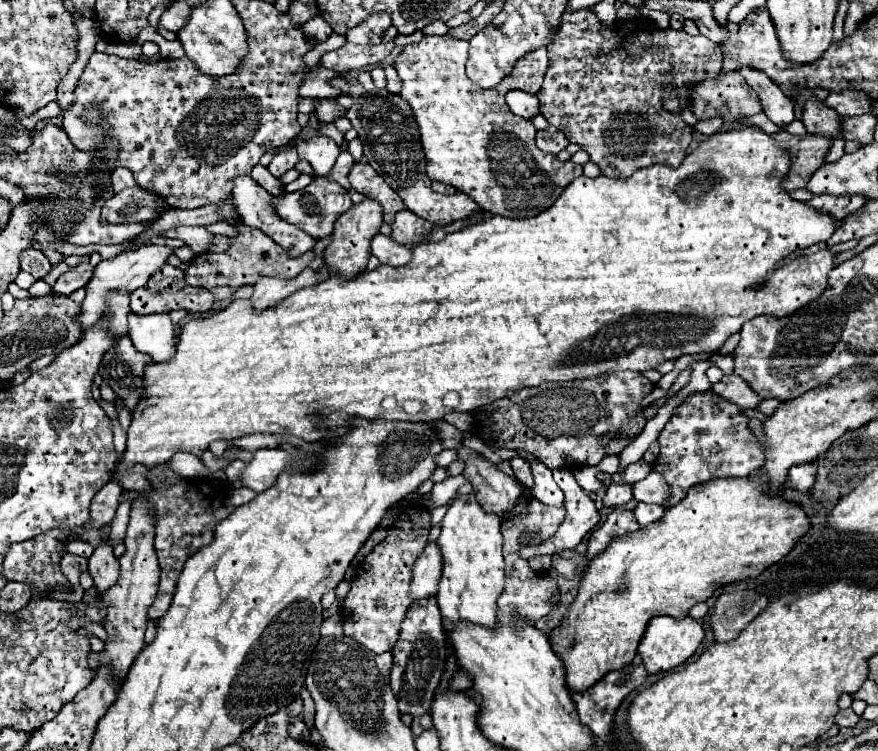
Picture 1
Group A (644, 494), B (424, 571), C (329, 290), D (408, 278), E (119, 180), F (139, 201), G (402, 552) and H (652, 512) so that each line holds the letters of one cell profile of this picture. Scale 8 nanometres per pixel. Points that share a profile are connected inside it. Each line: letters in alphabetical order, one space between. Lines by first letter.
A
B
C D
E
F
G
H

